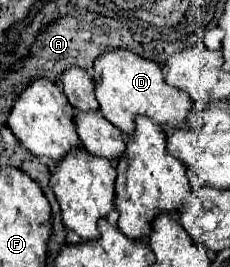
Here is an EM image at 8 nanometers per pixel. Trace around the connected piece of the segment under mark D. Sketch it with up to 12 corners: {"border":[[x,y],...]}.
{"border":[[109,48],[93,66],[101,114],[121,132],[137,114],[187,124],[189,94],[159,64]]}

